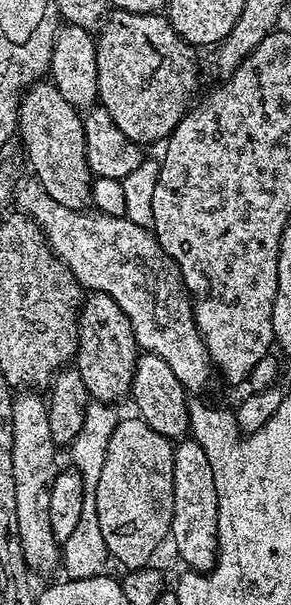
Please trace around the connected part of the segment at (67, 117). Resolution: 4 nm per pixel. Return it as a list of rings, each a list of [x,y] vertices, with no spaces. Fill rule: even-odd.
[[[36,82],[23,93],[19,103],[19,131],[18,139],[23,139],[23,148],[27,151],[27,160],[31,163],[34,179],[39,181],[39,185],[61,206],[69,206],[69,210],[84,211],[91,204],[91,167],[87,165],[87,155],[85,154],[85,132],[83,130],[83,116],[80,109],[74,108],[69,102],[65,102],[65,97],[61,95],[61,90],[50,82]]]

